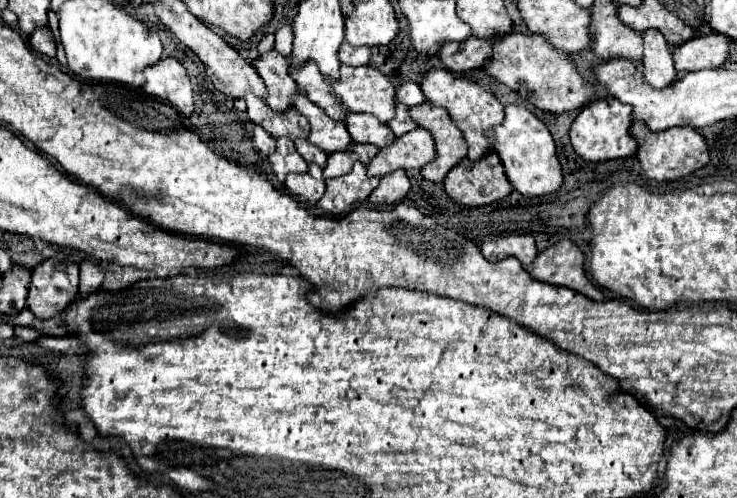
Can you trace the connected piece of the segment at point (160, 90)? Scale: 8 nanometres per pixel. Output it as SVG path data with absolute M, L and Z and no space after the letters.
M174 57L160 59L156 65L144 69L144 91L170 101L178 113L190 115L194 111L194 91L190 77L182 63Z

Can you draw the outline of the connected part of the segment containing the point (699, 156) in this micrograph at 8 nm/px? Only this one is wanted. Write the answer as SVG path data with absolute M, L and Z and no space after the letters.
M634 121L630 133L638 141L638 159L642 169L650 179L656 179L656 181L676 181L704 167L710 159L704 137L692 127L674 127L674 129L654 133L642 121Z

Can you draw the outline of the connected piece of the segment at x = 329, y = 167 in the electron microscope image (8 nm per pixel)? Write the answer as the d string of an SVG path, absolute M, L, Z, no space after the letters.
M352 143L350 149L346 151L336 151L328 155L326 167L324 167L324 179L332 179L338 175L344 175L350 171L350 165L354 165L354 161L362 161L356 153L356 145Z

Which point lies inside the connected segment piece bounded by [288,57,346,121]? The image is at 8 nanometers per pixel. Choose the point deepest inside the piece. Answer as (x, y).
(310, 81)

